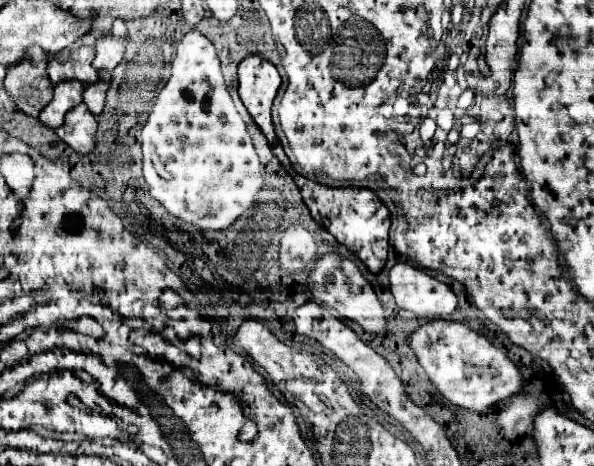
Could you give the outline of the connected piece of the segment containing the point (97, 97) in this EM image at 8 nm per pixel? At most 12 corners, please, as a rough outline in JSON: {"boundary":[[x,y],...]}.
{"boundary":[[109,72],[85,86],[83,102],[91,114],[101,114],[109,88]]}

